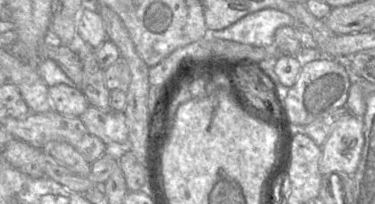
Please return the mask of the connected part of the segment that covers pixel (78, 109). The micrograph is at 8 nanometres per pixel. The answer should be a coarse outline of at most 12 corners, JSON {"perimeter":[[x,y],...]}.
{"perimeter":[[79,87],[48,88],[52,108],[79,117],[89,102]]}

